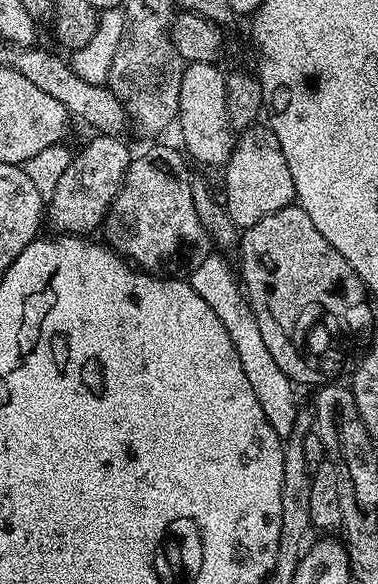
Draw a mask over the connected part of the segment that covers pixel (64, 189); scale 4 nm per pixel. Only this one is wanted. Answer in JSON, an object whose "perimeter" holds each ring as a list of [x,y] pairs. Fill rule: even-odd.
{"perimeter":[[[94,135],[94,138],[83,147],[70,161],[70,166],[58,177],[58,186],[54,194],[48,197],[48,225],[55,229],[58,235],[90,235],[94,228],[103,224],[104,218],[114,201],[114,196],[122,189],[122,181],[132,160],[132,153],[126,150],[123,138],[118,135]]]}

